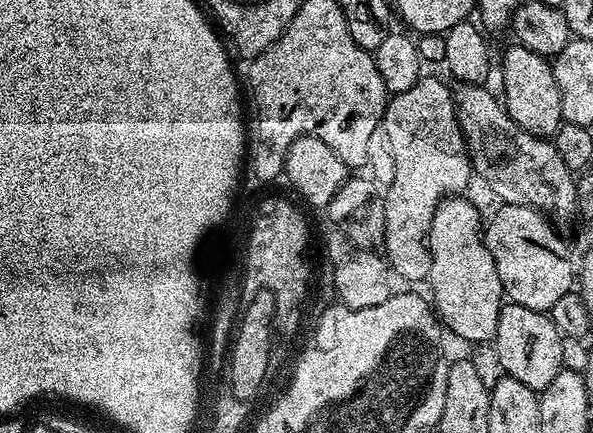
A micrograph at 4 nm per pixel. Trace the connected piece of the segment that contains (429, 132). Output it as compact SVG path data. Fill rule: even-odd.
M422 76L407 92L392 95L385 107L383 125L391 136L391 152L395 152L395 180L383 194L387 216L383 254L394 275L409 282L424 283L431 272L429 229L435 208L443 198L465 192L469 177L475 174L457 123L455 94L445 82Z

